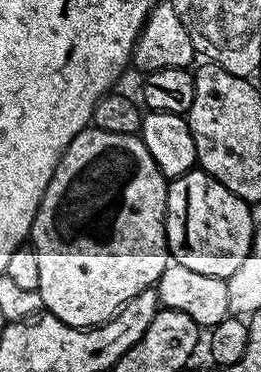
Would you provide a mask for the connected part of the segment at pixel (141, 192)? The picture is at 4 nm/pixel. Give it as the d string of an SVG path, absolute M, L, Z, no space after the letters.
M88 128L82 130L65 148L61 160L55 165L53 176L45 188L45 196L37 208L35 222L31 225L29 235L30 245L37 256L37 269L41 271L41 284L39 295L43 301L43 310L46 313L57 316L70 326L85 327L99 326L109 321L114 314L121 309L126 302L133 300L142 290L154 287L159 277L169 265L169 251L167 249L167 188L169 182L157 168L153 156L149 156L149 148L145 148L142 137L134 134L118 134L117 132L105 132Z

